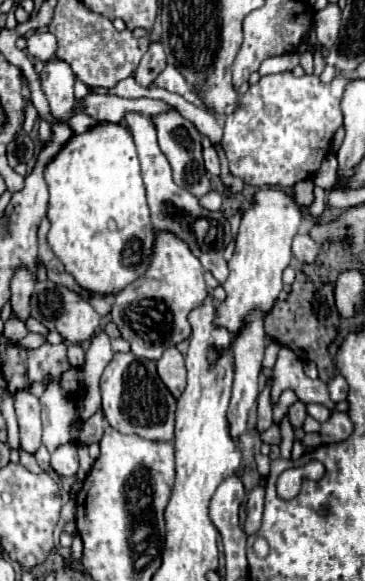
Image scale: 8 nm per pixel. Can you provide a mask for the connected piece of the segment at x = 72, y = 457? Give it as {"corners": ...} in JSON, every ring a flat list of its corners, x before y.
{"corners":[[69,442,65,446,59,446,51,454,51,468,59,476,75,476,77,468,79,468,79,462,77,462,77,444]]}

